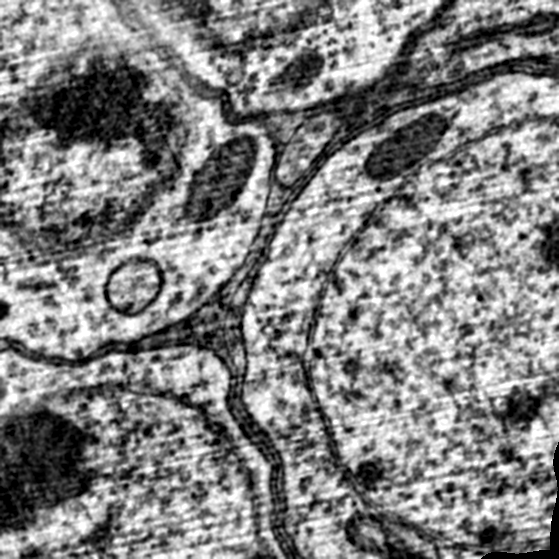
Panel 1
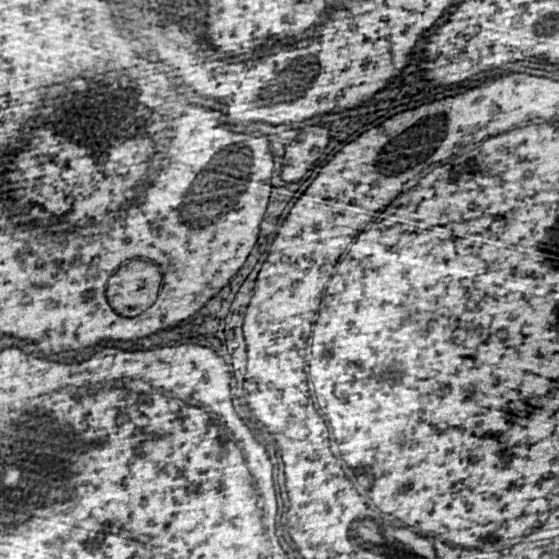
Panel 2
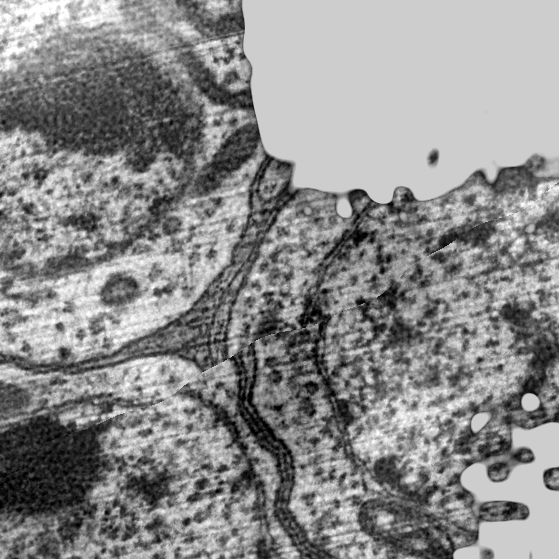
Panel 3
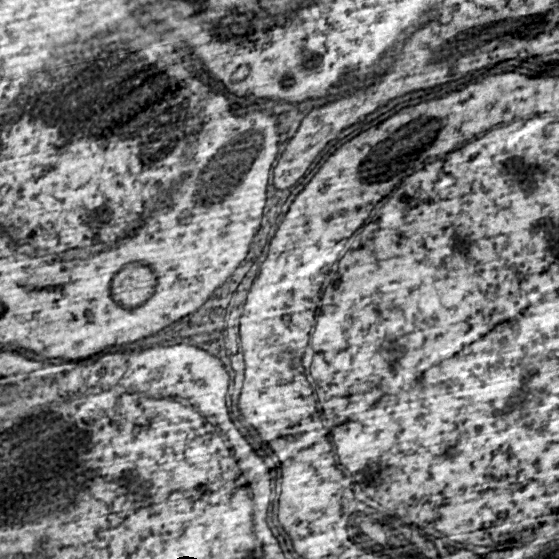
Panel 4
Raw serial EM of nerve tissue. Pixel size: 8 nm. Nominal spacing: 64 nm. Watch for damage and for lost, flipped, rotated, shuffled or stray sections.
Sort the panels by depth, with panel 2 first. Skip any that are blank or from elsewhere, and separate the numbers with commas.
2, 1, 4, 3

